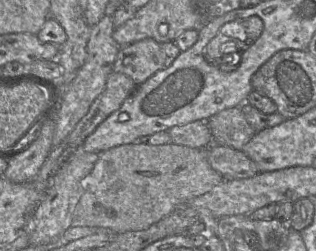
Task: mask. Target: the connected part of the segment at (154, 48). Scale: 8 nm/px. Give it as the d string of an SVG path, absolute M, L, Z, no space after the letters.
M146 38L120 47L113 71L128 75L138 85L165 68L160 43Z

